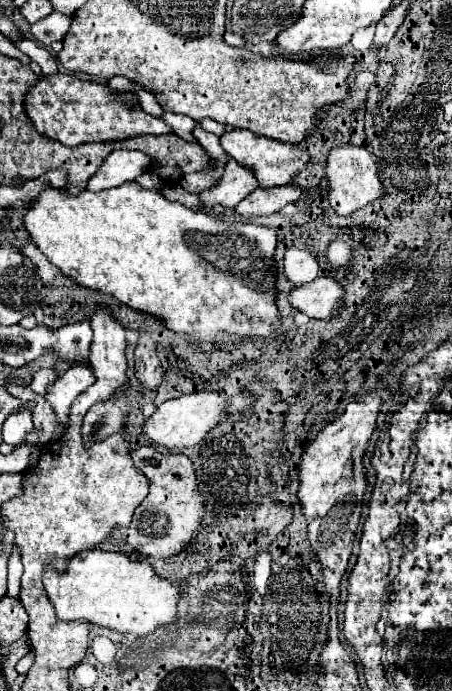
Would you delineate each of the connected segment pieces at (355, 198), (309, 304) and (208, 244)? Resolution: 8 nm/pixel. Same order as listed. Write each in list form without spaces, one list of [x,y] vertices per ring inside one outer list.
[[[347,143],[331,147],[327,153],[325,175],[327,175],[327,199],[337,215],[351,215],[359,207],[375,201],[383,193],[383,185],[379,181],[379,166],[376,157],[365,147]]]
[[[319,275],[307,285],[293,287],[289,293],[289,303],[293,309],[305,313],[311,319],[329,319],[341,301],[343,287],[325,275]]]
[[[127,181],[127,183],[119,185],[119,187],[103,189],[99,193],[93,193],[93,191],[85,189],[79,195],[57,189],[53,185],[45,185],[45,189],[37,195],[37,199],[31,201],[31,207],[29,207],[27,215],[25,215],[25,229],[27,229],[29,237],[31,237],[31,241],[49,259],[49,263],[59,267],[67,277],[75,279],[83,287],[103,289],[103,293],[111,293],[115,299],[119,299],[121,303],[125,303],[125,305],[129,305],[129,307],[133,307],[137,311],[157,315],[159,319],[165,321],[165,325],[169,329],[173,329],[177,333],[185,333],[191,343],[201,347],[201,351],[211,351],[213,345],[231,341],[235,337],[267,337],[267,335],[273,333],[271,325],[279,317],[277,307],[275,307],[275,261],[273,261],[273,253],[275,253],[275,245],[277,245],[275,229],[261,227],[261,225],[251,223],[251,221],[249,223],[247,221],[225,221],[225,219],[213,217],[211,213],[205,213],[201,209],[189,209],[189,207],[177,203],[177,201],[165,199],[157,191],[143,189],[137,181]]]

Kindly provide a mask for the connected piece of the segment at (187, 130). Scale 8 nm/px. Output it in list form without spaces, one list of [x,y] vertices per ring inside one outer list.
[[[165,111],[161,115],[161,119],[171,127],[171,131],[175,135],[179,135],[181,139],[189,141],[189,143],[197,143],[197,139],[193,137],[192,130],[195,127],[195,121],[186,115],[179,115],[179,113],[171,113],[171,111]]]

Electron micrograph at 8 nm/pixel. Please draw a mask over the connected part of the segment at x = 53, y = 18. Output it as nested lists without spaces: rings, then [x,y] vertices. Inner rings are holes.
[[[53,11],[51,15],[47,15],[43,21],[37,21],[31,25],[31,33],[33,37],[43,43],[43,45],[51,45],[53,41],[61,41],[69,29],[71,17],[65,17],[63,13]]]

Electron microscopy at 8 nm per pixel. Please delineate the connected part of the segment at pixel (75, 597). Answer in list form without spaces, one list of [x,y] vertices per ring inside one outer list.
[[[101,549],[79,551],[67,561],[63,573],[45,565],[43,587],[61,621],[85,619],[99,627],[111,627],[121,633],[135,635],[147,635],[157,627],[167,625],[171,635],[175,633],[175,605],[179,599],[177,583],[159,579],[147,561],[129,559],[125,553]]]

